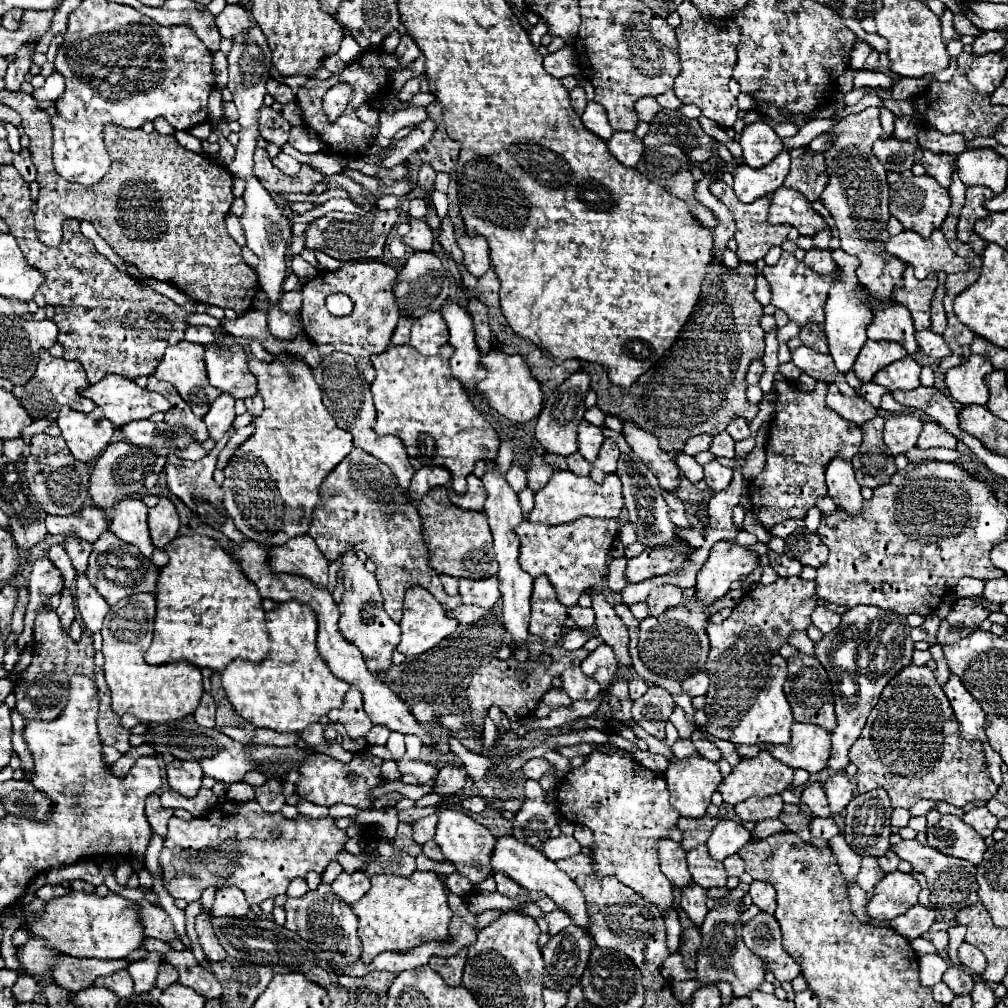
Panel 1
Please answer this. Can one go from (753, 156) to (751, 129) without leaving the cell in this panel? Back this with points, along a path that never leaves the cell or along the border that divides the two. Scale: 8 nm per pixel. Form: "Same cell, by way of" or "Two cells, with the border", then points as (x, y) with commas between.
Same cell, by way of (750, 153)

